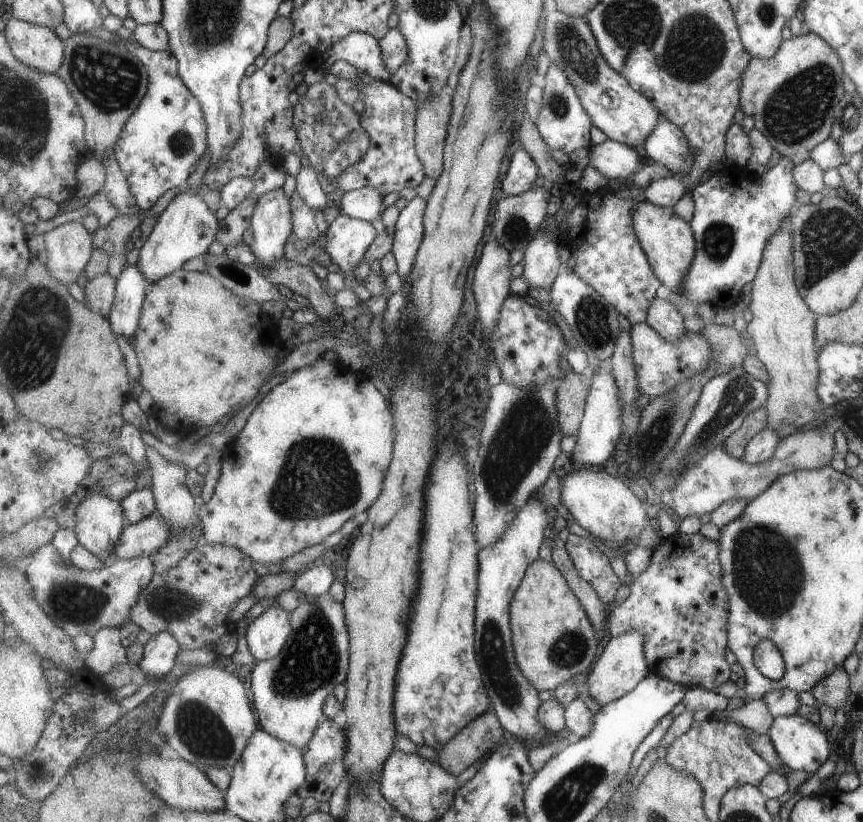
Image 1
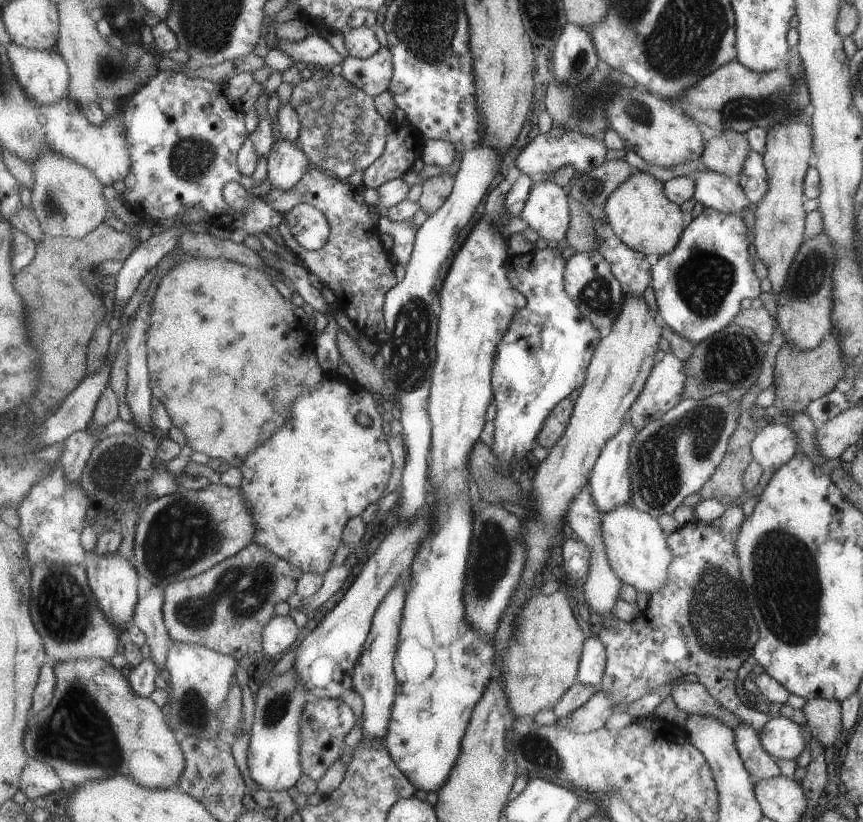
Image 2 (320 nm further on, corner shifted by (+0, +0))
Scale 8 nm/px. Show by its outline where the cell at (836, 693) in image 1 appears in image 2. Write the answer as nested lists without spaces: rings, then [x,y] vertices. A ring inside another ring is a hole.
[[[819,697],[806,699],[800,710],[811,737],[824,748],[831,746],[839,738],[842,729],[839,701]]]

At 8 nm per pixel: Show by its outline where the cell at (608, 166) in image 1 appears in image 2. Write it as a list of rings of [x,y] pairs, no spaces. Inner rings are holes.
[[[557,131],[538,134],[527,144],[516,158],[516,166],[531,178],[547,177],[567,165],[575,165],[577,172],[585,174],[607,160],[607,147],[604,141],[585,136],[579,131]]]

